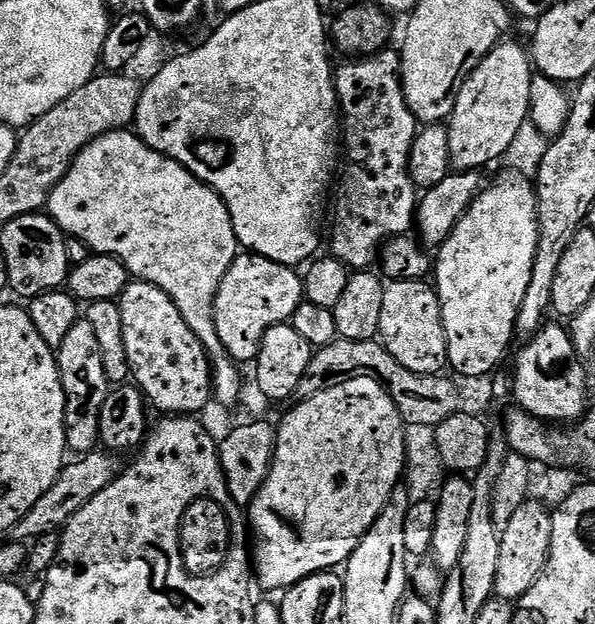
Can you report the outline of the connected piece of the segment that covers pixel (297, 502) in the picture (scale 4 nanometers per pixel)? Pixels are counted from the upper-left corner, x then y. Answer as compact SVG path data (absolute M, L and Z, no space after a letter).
M350 376L335 387L294 405L285 421L276 425L277 449L273 451L273 466L265 485L247 508L249 524L253 527L252 567L256 579L257 576L261 579L267 591L277 593L316 572L344 565L406 474L407 425L391 394L374 376Z

